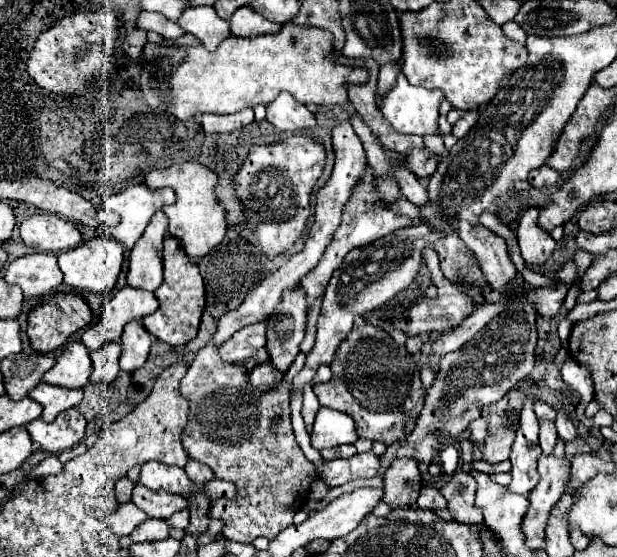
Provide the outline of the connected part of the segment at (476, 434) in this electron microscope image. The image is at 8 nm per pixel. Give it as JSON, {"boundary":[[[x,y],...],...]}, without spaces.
{"boundary":[[[476,419],[468,425],[470,429],[470,441],[472,441],[472,459],[474,461],[482,461],[482,449],[484,449],[484,441],[488,437],[488,419]]]}

